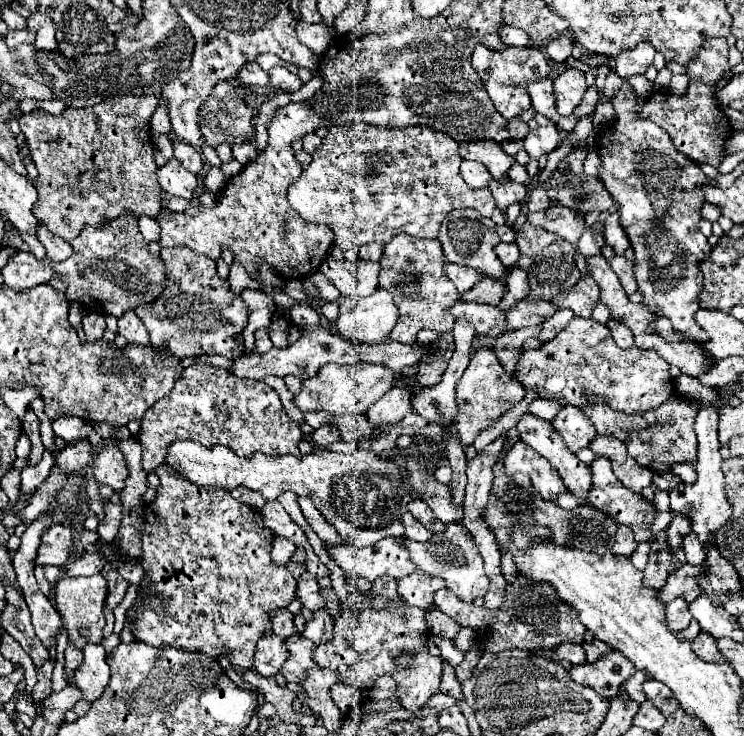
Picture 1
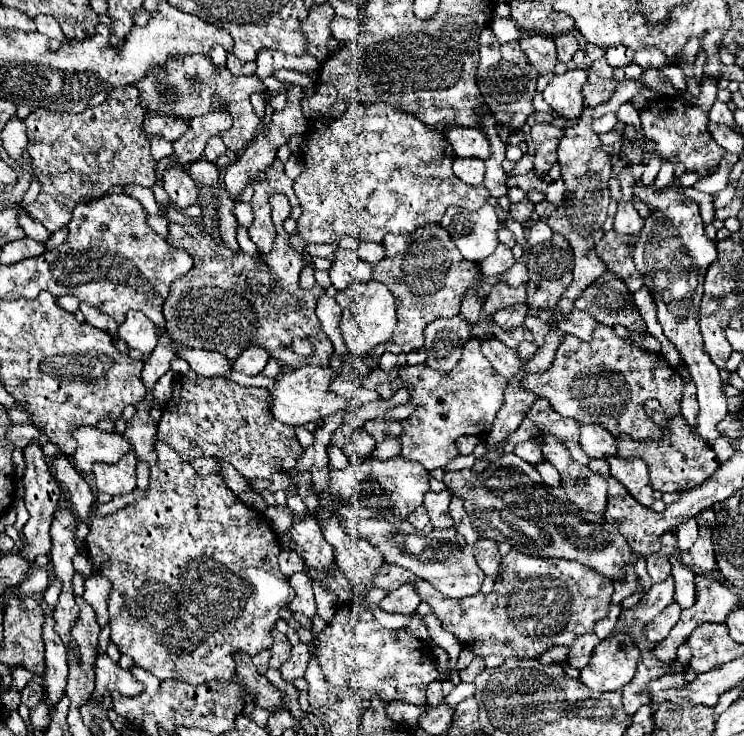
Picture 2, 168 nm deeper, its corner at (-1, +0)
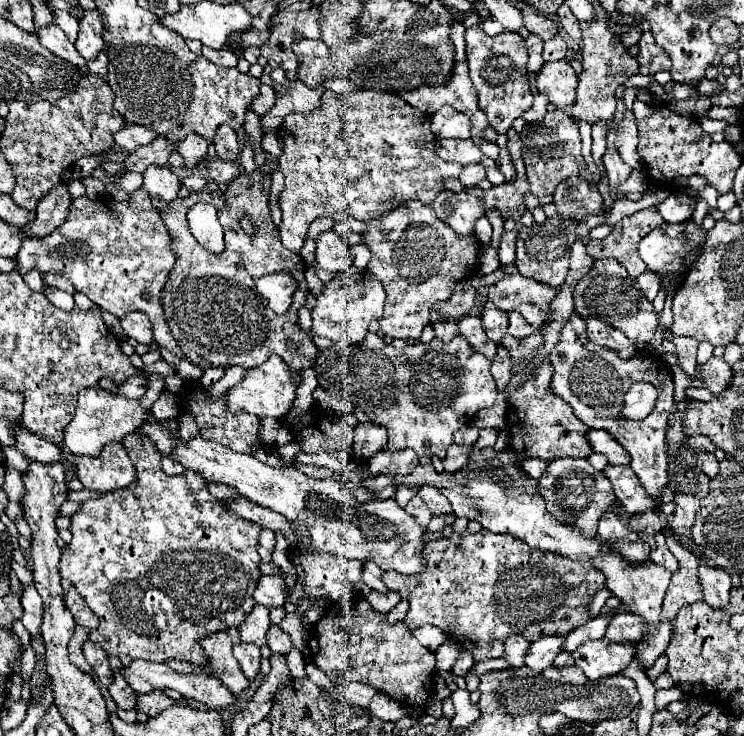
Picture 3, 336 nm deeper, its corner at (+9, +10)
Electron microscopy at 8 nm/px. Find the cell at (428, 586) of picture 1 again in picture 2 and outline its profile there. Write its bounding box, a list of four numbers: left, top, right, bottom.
[379,584,421,614]

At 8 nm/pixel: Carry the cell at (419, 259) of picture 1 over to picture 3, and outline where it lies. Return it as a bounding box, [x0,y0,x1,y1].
[363,204,477,338]

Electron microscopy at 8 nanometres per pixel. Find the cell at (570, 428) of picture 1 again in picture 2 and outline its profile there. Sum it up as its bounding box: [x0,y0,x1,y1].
[581,424,617,458]

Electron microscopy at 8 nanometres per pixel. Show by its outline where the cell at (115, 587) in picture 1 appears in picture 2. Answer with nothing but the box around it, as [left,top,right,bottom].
[85,574,111,626]

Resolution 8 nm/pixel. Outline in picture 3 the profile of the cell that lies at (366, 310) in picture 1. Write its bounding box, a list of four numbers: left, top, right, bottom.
[311,266,385,344]

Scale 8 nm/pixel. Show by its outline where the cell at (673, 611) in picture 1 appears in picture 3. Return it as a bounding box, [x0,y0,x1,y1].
[605,614,645,642]

